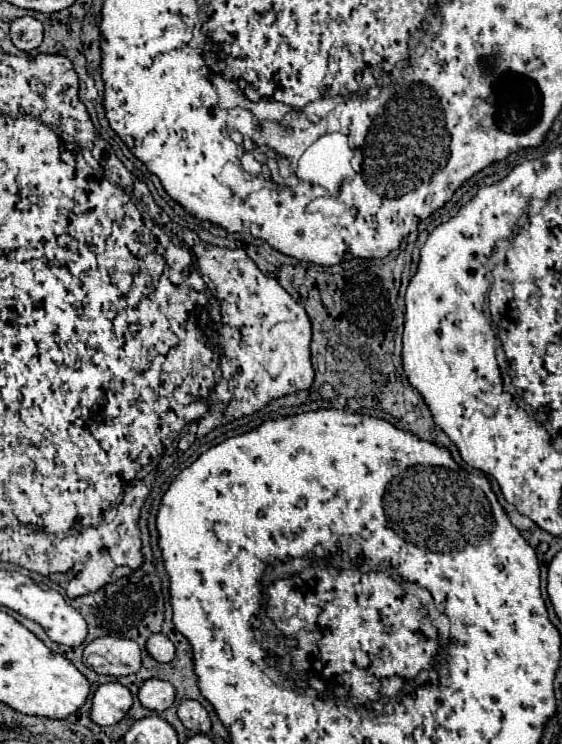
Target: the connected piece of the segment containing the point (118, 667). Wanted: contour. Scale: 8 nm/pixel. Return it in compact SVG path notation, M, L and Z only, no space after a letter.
M101 637L85 647L83 663L95 673L123 677L139 671L141 653L139 645L131 639Z

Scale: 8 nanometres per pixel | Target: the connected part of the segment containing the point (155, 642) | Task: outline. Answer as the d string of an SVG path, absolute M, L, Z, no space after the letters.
M155 633L147 639L147 653L159 663L169 663L175 657L175 647L165 635Z

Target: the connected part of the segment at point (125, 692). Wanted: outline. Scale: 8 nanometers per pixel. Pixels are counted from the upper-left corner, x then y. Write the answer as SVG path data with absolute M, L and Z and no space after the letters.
M105 683L93 695L89 717L97 725L115 725L125 717L131 703L133 699L127 687L119 683Z

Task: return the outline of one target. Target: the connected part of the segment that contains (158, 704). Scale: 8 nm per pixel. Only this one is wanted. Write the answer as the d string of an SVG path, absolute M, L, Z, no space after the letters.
M147 679L137 693L141 705L145 709L153 709L153 711L163 711L167 707L173 705L175 701L175 689L171 683L161 681L161 679Z

